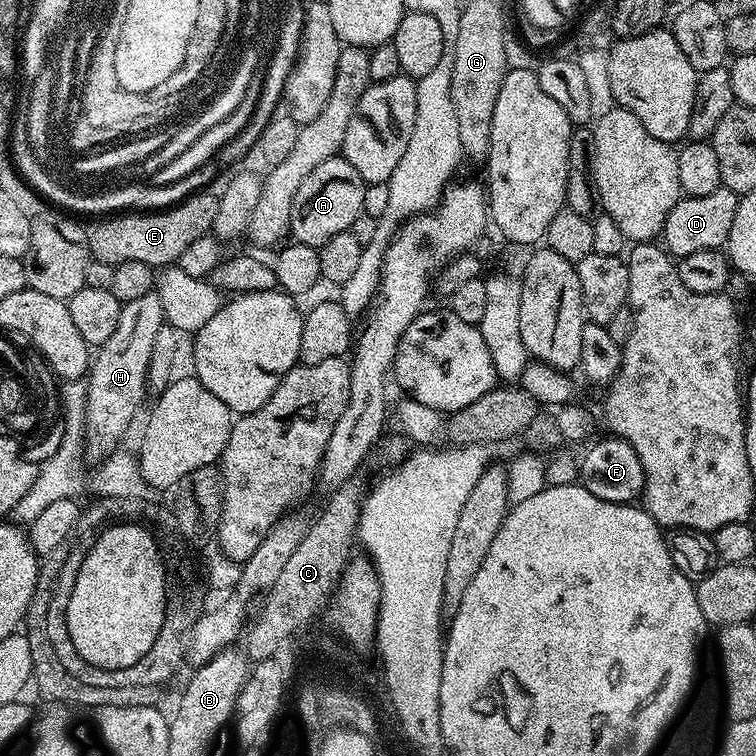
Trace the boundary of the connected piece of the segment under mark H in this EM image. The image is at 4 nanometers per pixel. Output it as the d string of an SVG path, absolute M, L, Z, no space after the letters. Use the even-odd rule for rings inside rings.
M150 291L121 307L114 334L95 349L86 377L88 393L84 407L86 444L91 451L93 448L104 454L114 446L112 444L117 445L133 417L134 408L145 403L144 392L149 391L147 366L153 353L154 338L164 323L162 302L155 291Z

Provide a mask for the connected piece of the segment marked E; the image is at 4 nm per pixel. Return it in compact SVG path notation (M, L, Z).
M201 190L163 210L132 210L127 214L120 214L124 216L109 215L88 232L91 259L113 266L135 260L146 263L155 270L175 265L186 246L193 244L197 238L211 233L214 214L218 214L219 200L219 195L215 191L212 193L212 190Z

